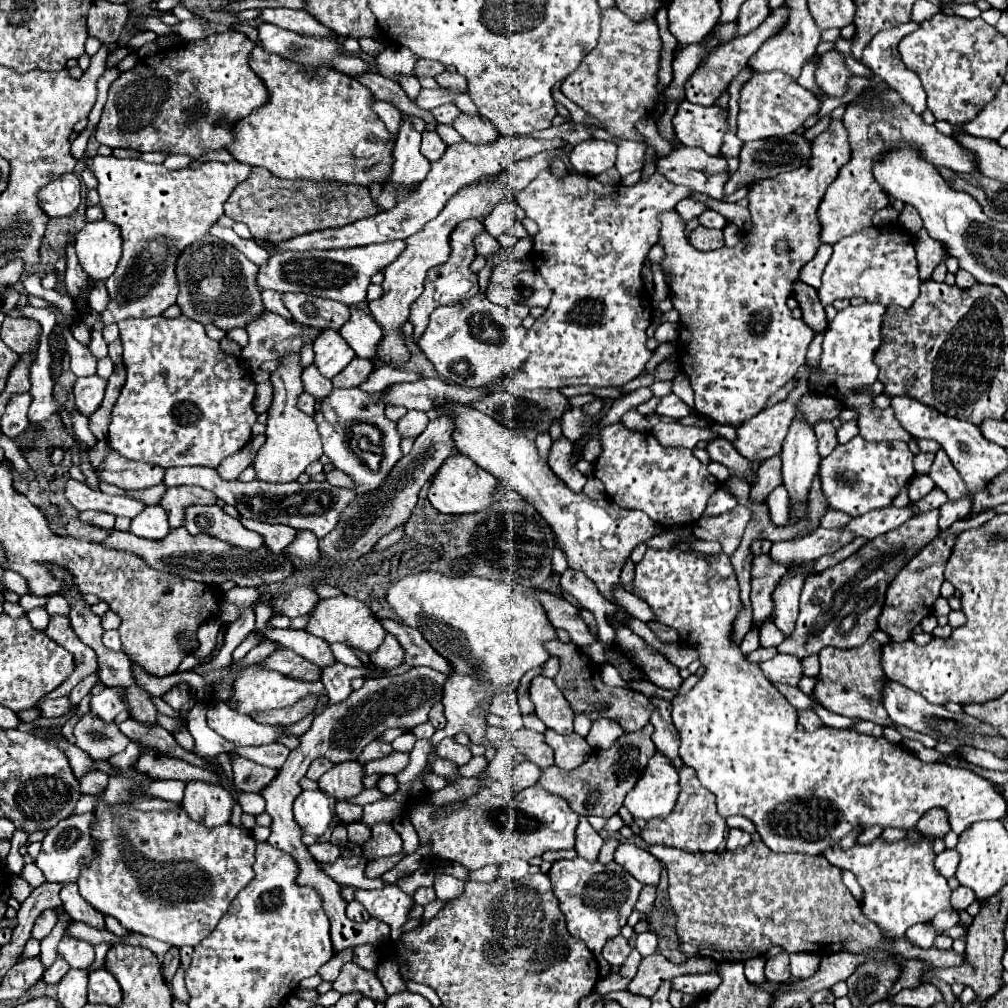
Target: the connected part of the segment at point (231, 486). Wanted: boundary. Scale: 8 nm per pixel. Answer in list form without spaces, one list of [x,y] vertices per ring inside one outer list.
[[[169,467],[165,469],[163,483],[167,487],[177,487],[177,485],[199,485],[207,491],[213,491],[219,499],[225,503],[233,505],[239,515],[265,521],[265,523],[283,523],[295,529],[311,529],[319,539],[325,537],[331,529],[335,529],[341,511],[357,497],[353,489],[345,487],[335,487],[327,481],[317,483],[309,481],[305,485],[293,481],[293,483],[265,483],[265,481],[223,481],[215,469],[211,467]]]

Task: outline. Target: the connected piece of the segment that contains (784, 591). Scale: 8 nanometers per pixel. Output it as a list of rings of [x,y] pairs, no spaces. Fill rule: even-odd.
[[[805,575],[793,577],[791,581],[777,587],[773,593],[773,601],[775,601],[775,609],[777,609],[773,623],[783,631],[785,637],[789,637],[795,629],[795,621],[799,615],[799,593],[801,593],[803,579],[805,579]]]

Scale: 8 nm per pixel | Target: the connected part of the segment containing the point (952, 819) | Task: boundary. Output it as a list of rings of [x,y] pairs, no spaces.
[[[647,547],[641,563],[635,565],[631,587],[633,593],[651,607],[659,623],[669,625],[679,633],[679,643],[697,651],[697,659],[705,669],[689,693],[673,699],[671,715],[681,735],[679,755],[683,763],[695,769],[701,785],[717,797],[717,811],[723,817],[743,815],[751,819],[761,841],[775,853],[821,855],[857,827],[879,825],[881,829],[895,827],[913,831],[917,821],[931,807],[946,810],[951,830],[958,836],[971,823],[1005,817],[1005,799],[987,779],[965,767],[925,763],[911,751],[905,751],[905,747],[889,743],[885,737],[871,737],[849,729],[821,727],[817,733],[799,731],[797,709],[769,679],[765,679],[759,665],[751,663],[733,639],[735,619],[743,609],[743,601],[739,597],[733,563],[723,551],[707,557],[697,551],[679,551],[677,547]]]

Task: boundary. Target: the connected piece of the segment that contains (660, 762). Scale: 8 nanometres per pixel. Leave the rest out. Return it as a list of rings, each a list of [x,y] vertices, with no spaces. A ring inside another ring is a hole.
[[[655,753],[633,791],[627,793],[625,807],[633,817],[649,821],[657,817],[669,817],[669,813],[673,813],[675,809],[677,797],[679,775],[669,765],[669,761],[661,757],[661,753]]]

